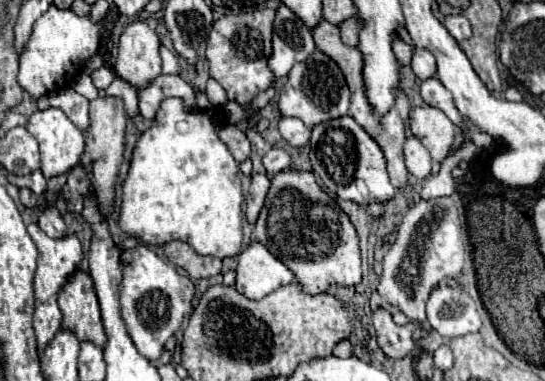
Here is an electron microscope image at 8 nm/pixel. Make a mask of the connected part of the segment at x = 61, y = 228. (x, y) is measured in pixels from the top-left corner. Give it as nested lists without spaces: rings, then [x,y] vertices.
[[[45,207],[41,211],[39,227],[53,239],[67,237],[67,225],[65,225],[65,221],[61,219],[61,215],[59,215],[59,211],[55,207]]]

